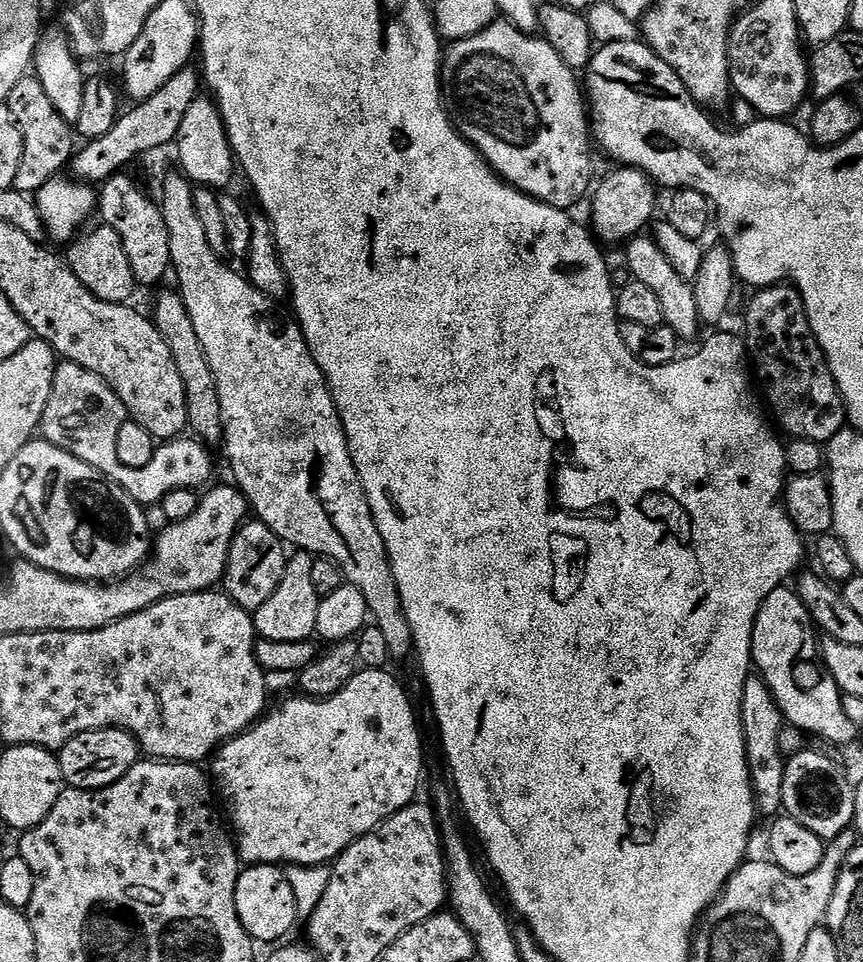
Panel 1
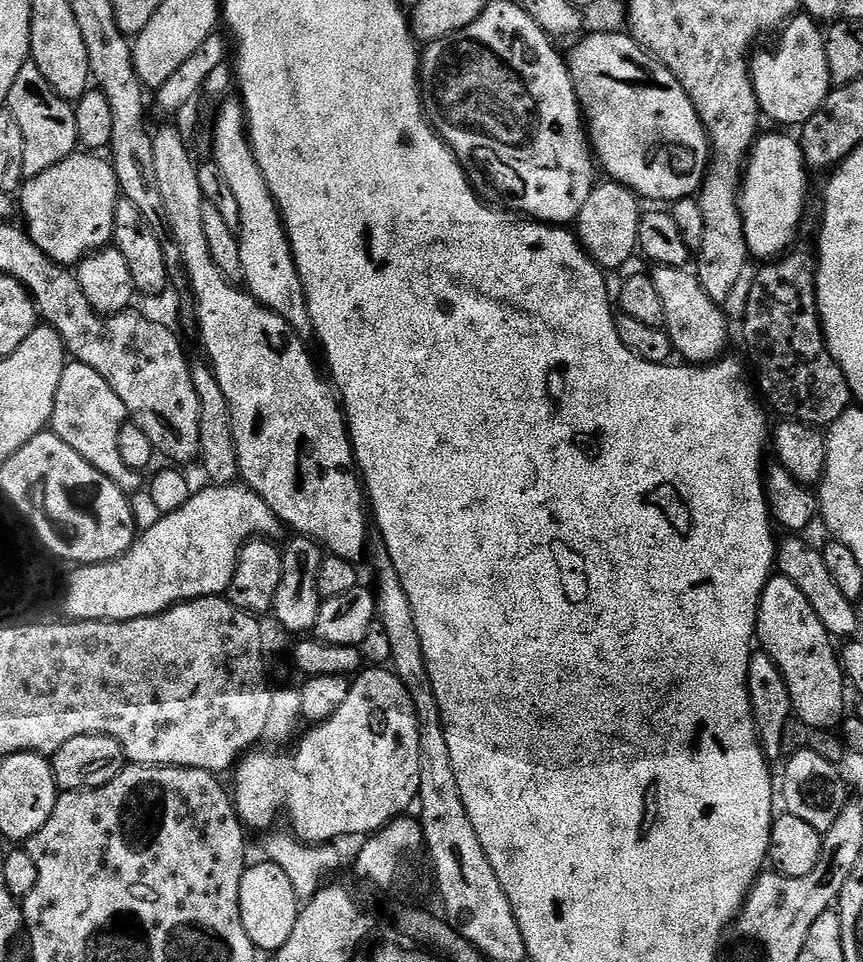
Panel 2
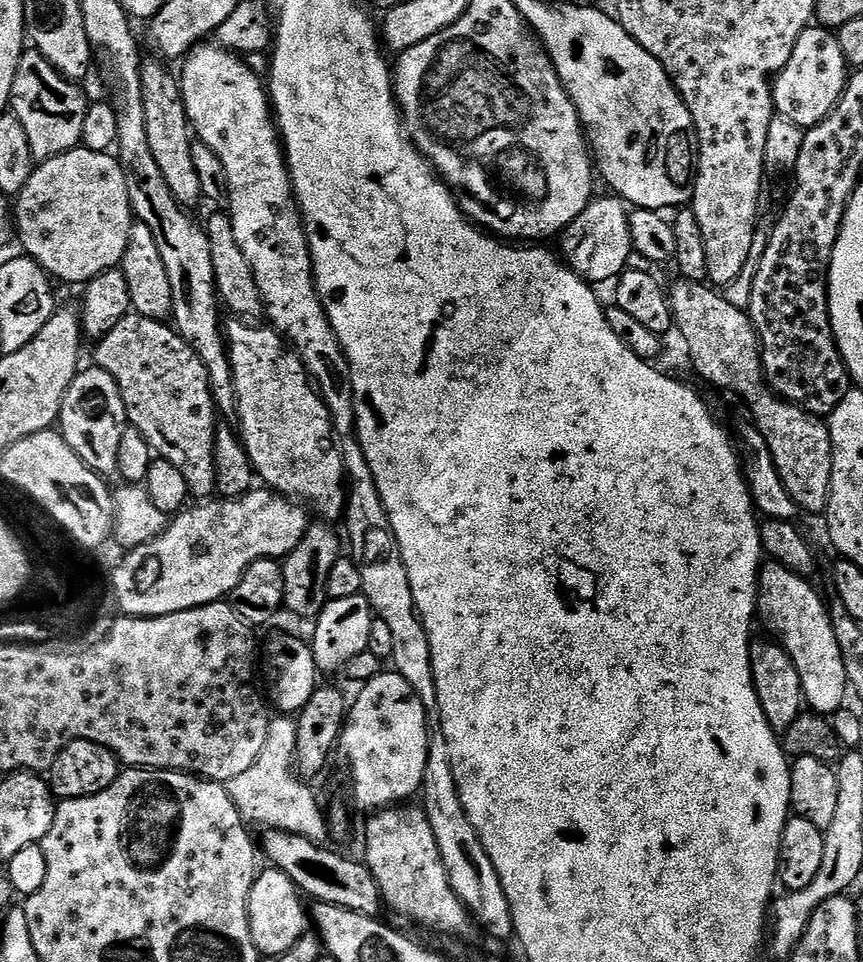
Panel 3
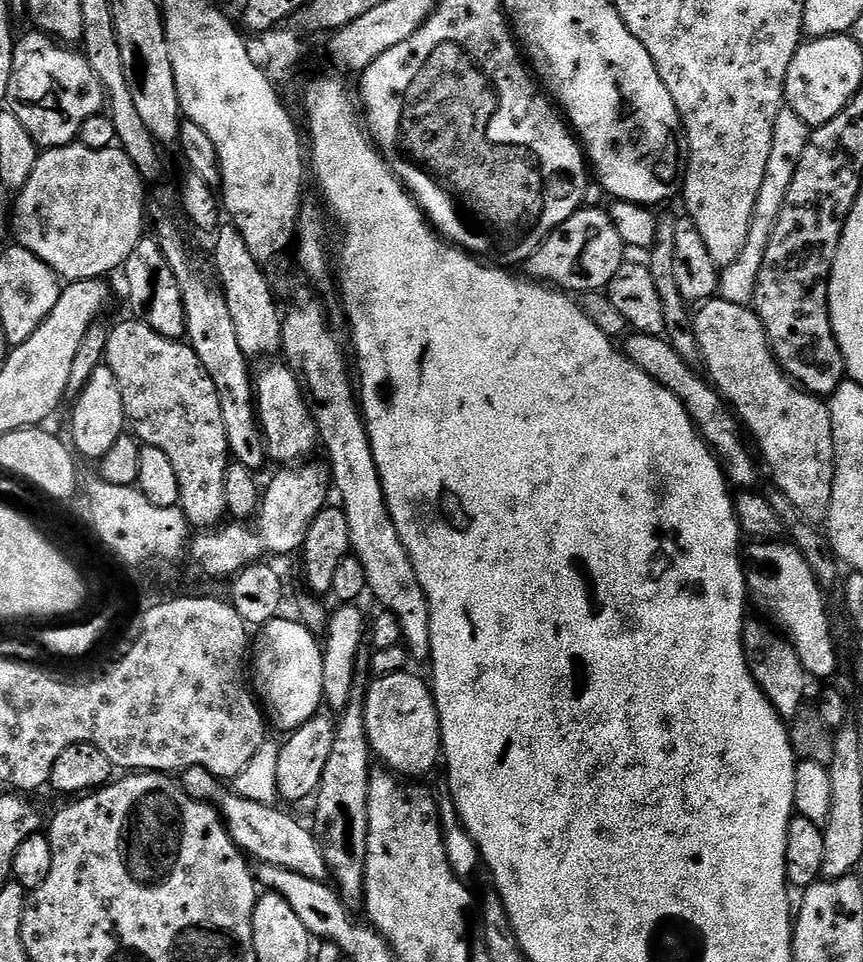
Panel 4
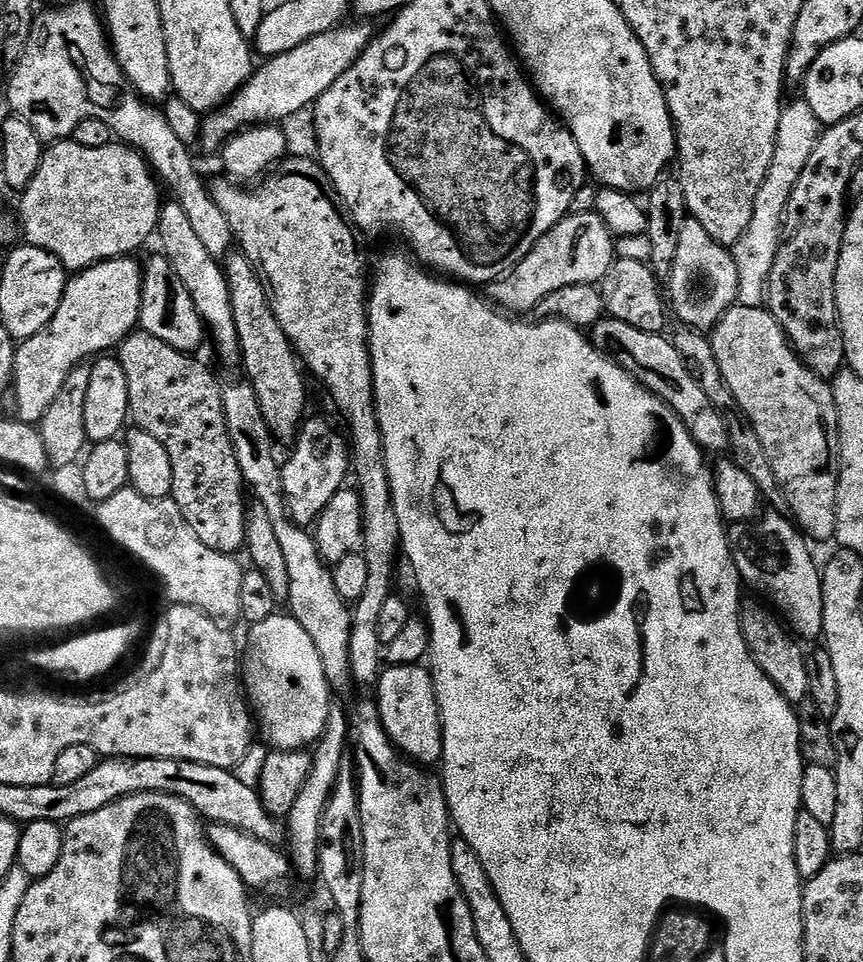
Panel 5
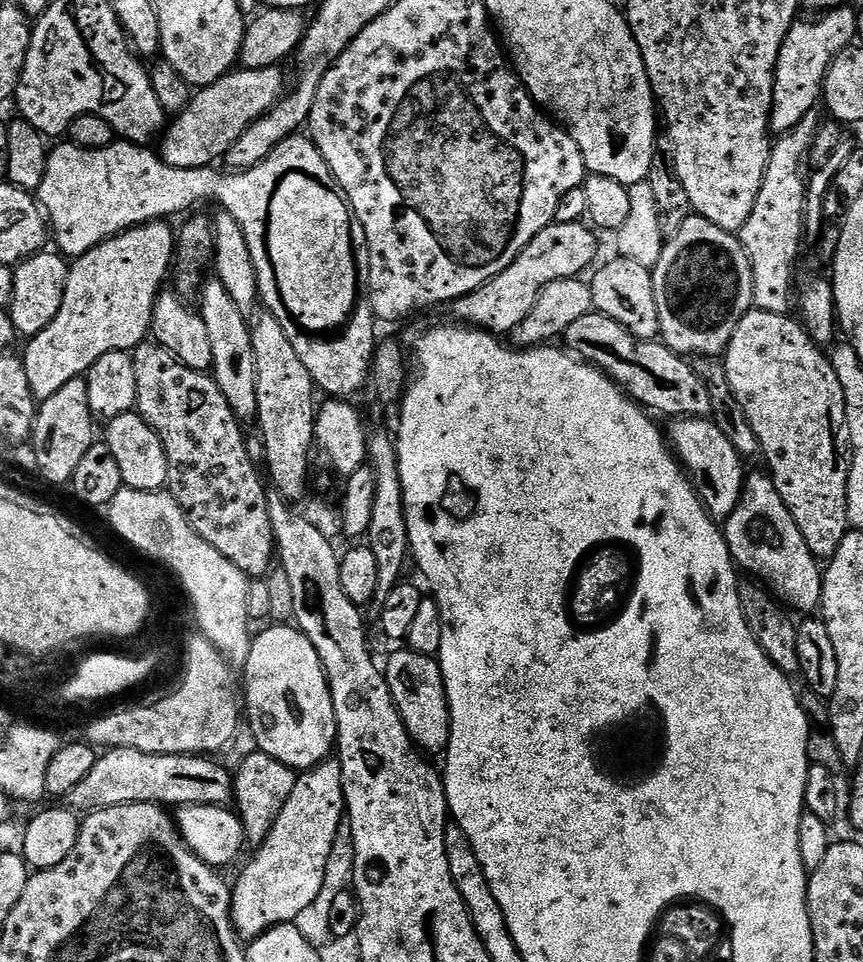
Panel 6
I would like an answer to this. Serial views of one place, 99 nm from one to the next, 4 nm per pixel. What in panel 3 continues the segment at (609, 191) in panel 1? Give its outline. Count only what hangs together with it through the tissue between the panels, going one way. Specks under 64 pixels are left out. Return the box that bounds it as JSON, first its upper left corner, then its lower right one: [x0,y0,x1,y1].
[558,195,632,286]

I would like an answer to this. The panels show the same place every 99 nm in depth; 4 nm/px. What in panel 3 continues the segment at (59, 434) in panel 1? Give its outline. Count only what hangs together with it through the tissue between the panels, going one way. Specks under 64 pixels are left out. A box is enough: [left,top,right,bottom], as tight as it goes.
[58,366,128,478]

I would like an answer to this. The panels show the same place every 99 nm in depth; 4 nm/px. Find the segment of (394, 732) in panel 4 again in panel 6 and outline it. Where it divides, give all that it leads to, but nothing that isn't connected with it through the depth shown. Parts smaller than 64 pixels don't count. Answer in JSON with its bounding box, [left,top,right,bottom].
[386,650,452,753]

